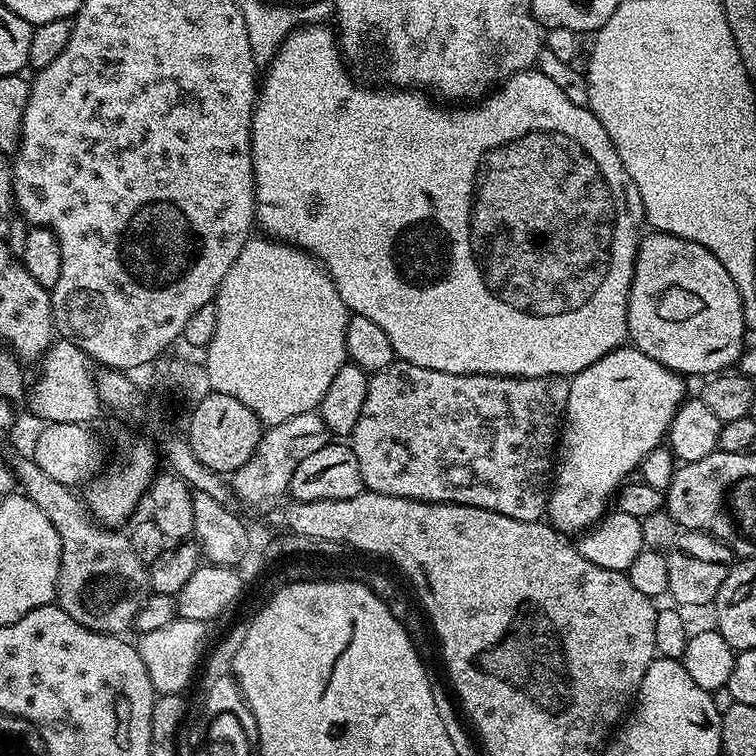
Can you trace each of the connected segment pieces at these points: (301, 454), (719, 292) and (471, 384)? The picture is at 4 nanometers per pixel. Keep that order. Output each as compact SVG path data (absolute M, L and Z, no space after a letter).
M319 411L303 412L294 418L286 418L286 422L265 427L250 458L231 473L231 491L252 508L268 508L280 495L288 492L290 478L294 478L294 470L298 470L299 464L329 443L330 433Z
M649 231L636 247L634 274L628 295L628 340L631 347L654 358L654 362L666 366L671 372L688 378L711 378L731 369L728 367L739 361L746 347L744 335L742 298L738 294L738 286L734 286L734 278L726 274L726 266L722 266L722 262L718 262L706 246L698 246L698 242L690 242L674 234Z
M396 358L392 364L368 378L362 414L350 437L354 458L358 458L358 470L362 470L365 489L378 494L401 496L411 500L425 500L428 504L465 504L471 508L494 510L506 514L506 518L518 518L522 522L534 522L545 515L550 495L550 473L554 468L554 449L562 428L564 411L570 398L570 383L563 376L491 376L490 374L446 374L442 370L426 370L426 366L414 366Z

